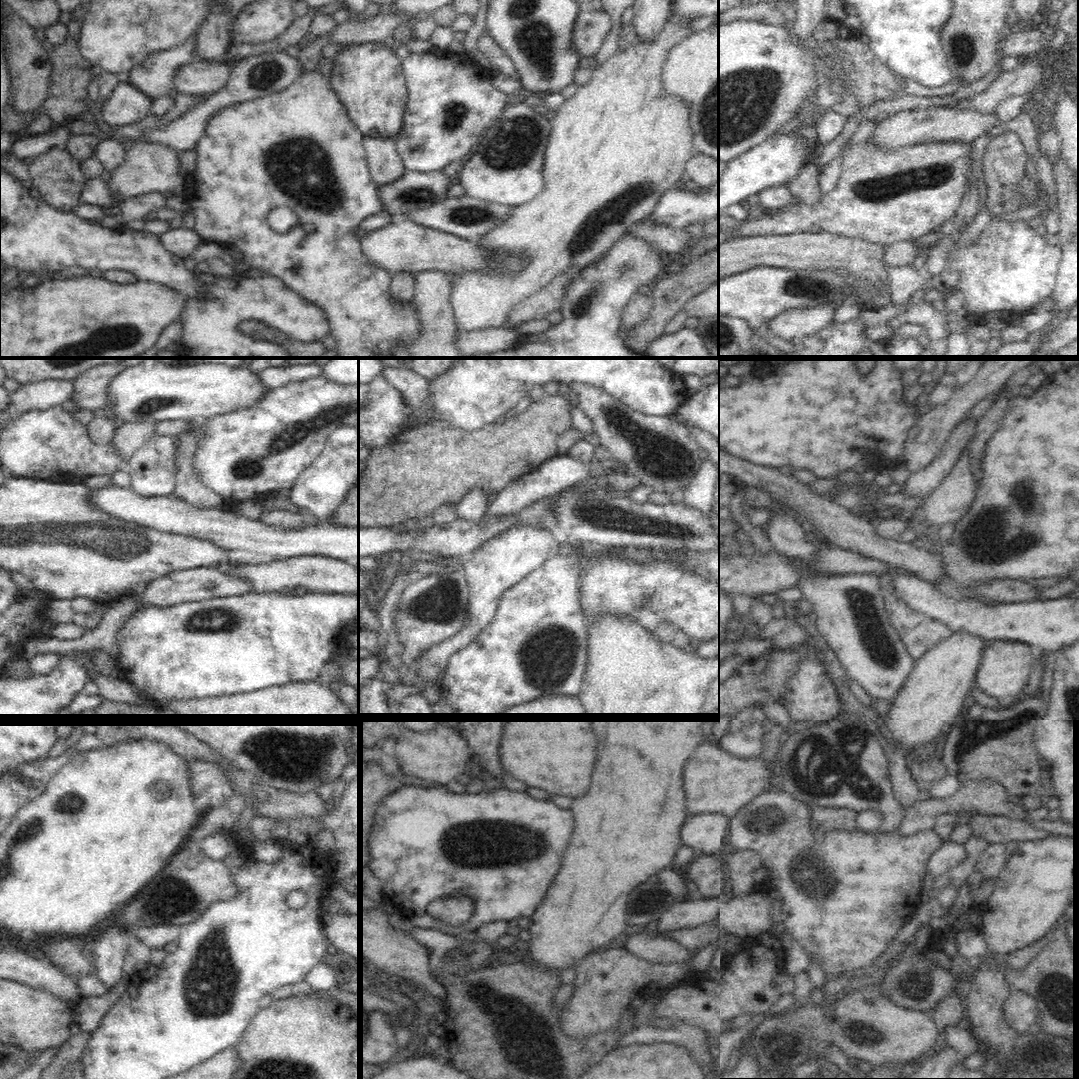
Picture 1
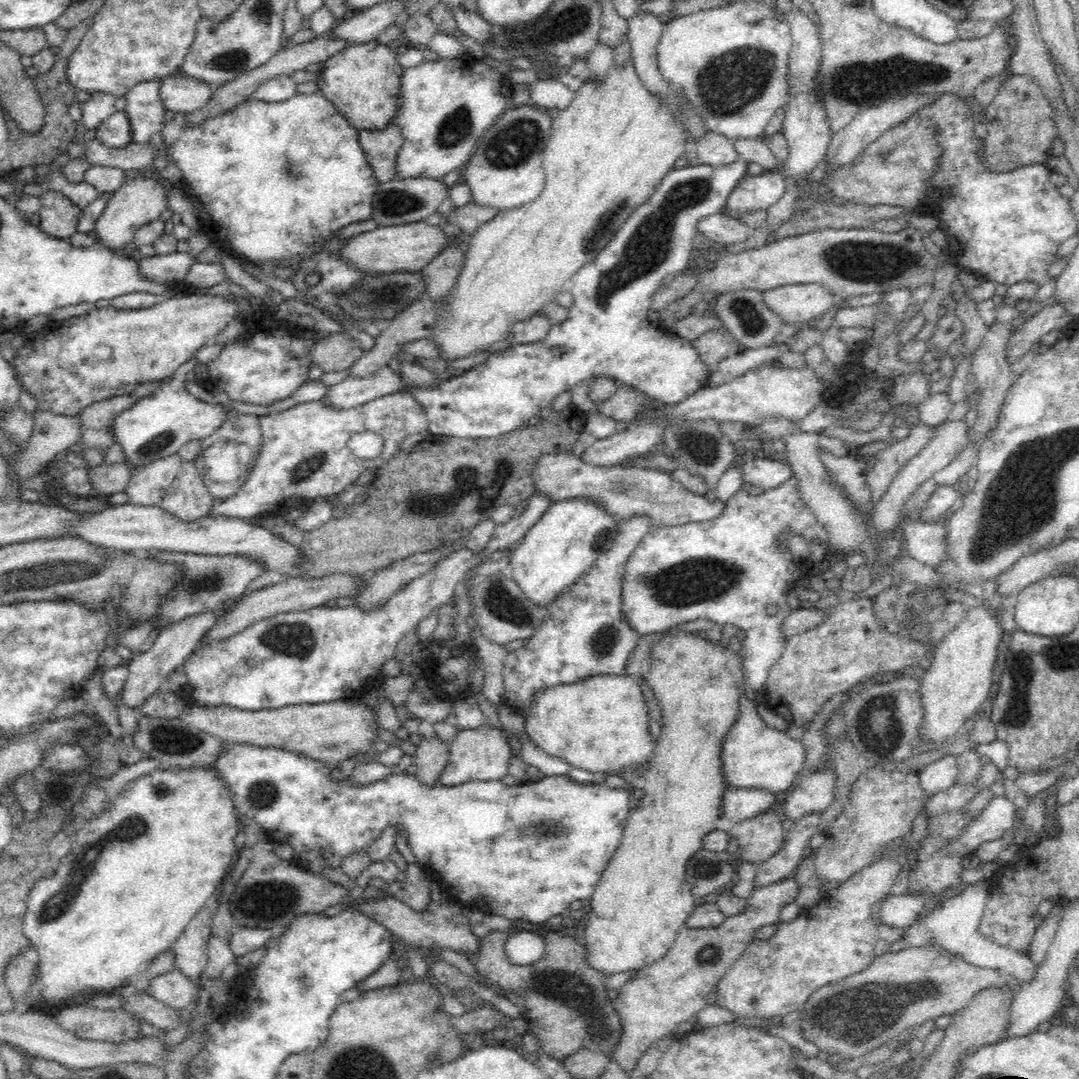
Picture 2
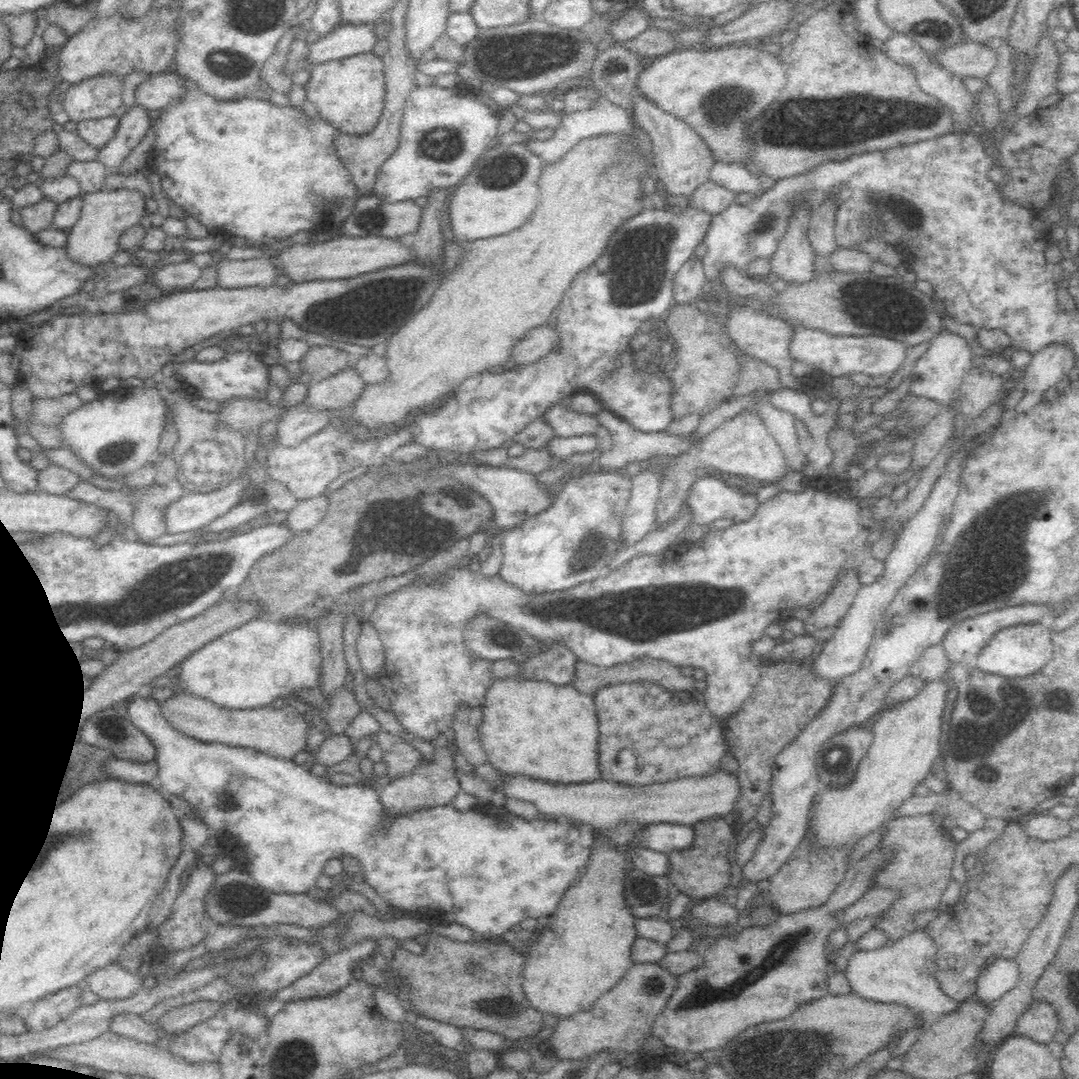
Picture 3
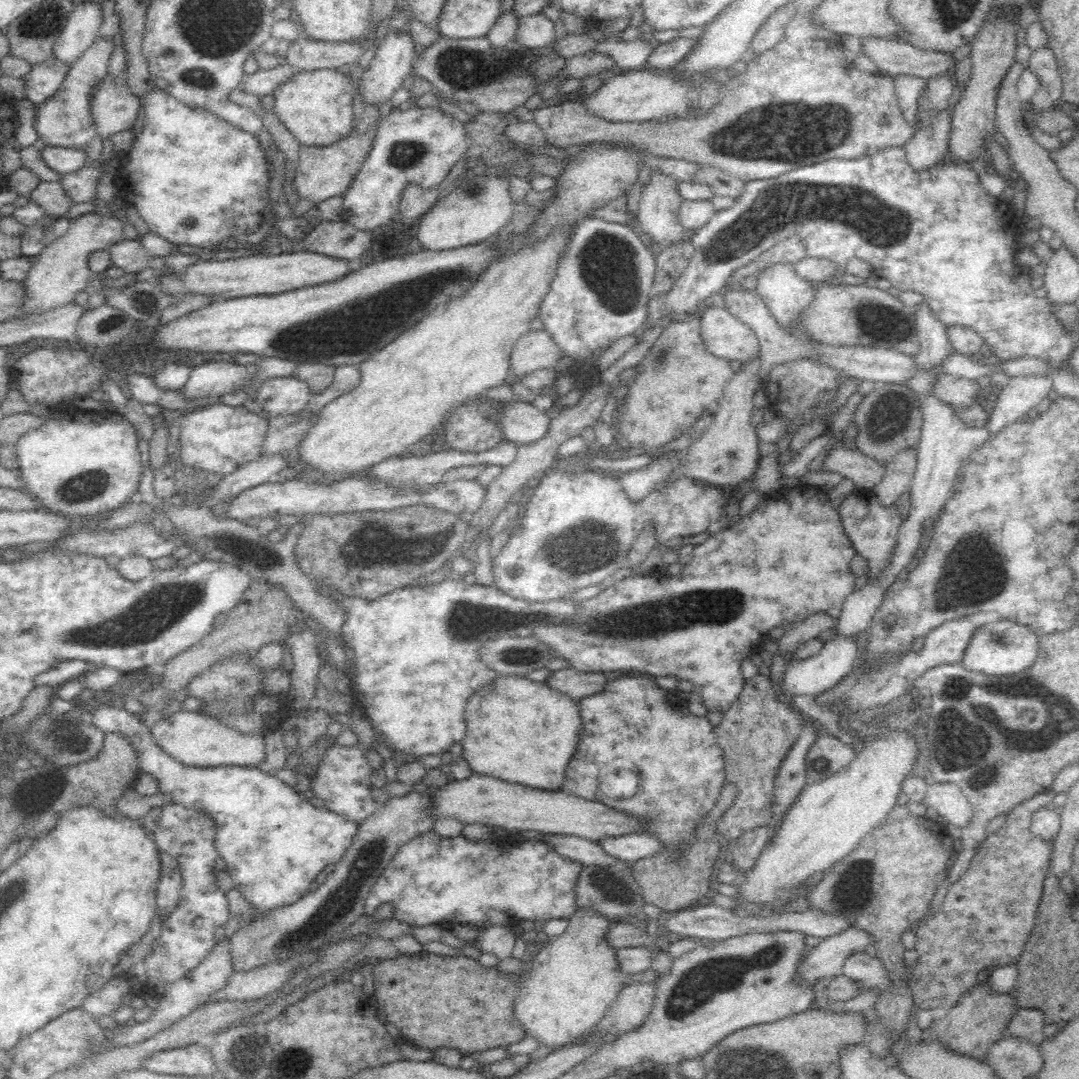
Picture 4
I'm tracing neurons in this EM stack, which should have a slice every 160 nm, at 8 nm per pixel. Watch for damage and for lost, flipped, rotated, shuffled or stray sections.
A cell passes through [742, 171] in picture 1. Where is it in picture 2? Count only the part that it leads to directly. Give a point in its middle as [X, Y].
[608, 334]

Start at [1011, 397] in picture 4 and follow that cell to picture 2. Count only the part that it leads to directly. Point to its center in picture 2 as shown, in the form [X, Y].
[1075, 286]

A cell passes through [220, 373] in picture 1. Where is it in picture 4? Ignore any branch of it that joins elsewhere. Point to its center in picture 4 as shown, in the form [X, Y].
[86, 464]

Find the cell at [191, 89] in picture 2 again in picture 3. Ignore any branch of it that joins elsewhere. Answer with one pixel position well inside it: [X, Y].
[158, 90]

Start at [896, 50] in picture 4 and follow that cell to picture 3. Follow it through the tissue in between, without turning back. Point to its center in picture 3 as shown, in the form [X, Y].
[964, 59]

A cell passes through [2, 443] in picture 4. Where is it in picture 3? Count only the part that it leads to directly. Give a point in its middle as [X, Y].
[44, 426]

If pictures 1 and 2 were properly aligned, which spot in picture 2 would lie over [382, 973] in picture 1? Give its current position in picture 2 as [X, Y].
[455, 966]

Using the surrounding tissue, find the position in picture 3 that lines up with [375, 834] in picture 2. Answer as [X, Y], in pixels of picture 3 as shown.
[331, 843]

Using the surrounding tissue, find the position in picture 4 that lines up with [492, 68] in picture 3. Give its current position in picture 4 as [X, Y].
[469, 81]

